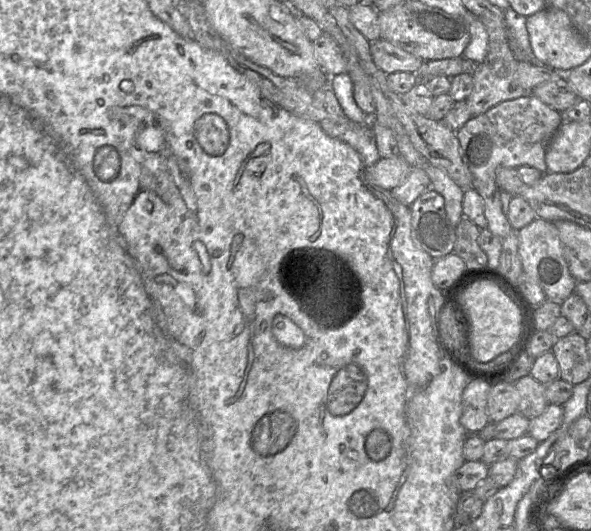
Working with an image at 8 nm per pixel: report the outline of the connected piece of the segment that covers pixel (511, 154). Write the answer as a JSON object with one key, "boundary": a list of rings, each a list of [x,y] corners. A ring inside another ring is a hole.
{"boundary":[[[528,95],[502,102],[485,113],[471,117],[456,131],[462,160],[472,176],[472,188],[482,197],[487,228],[500,239],[508,236],[513,228],[502,211],[501,190],[495,180],[499,166],[518,168],[530,166],[541,173],[548,172],[545,155],[547,146],[562,124],[560,112],[549,107],[537,97]]]}

